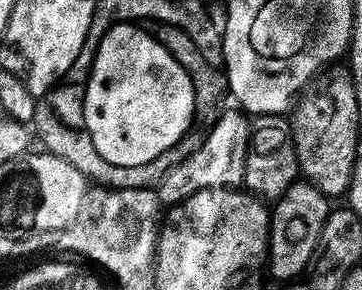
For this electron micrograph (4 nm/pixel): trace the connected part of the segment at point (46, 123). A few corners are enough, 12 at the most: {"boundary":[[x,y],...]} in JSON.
{"boundary":[[49,109],[33,130],[47,152],[68,161],[95,188],[148,190],[166,178],[165,162],[112,165],[85,129]]}

